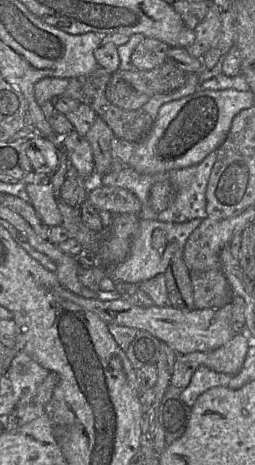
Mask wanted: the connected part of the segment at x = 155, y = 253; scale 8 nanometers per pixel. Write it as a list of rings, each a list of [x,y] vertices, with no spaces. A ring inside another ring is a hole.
[[[199,218],[184,223],[166,223],[157,220],[140,220],[138,235],[134,239],[130,255],[125,261],[116,265],[115,267],[111,267],[110,270],[104,269],[104,271],[107,273],[106,276],[110,276],[115,282],[123,281],[131,284],[139,284],[155,277],[158,274],[165,273],[174,253],[178,249],[185,247],[187,240],[191,234],[201,225],[202,221],[203,219]]]

